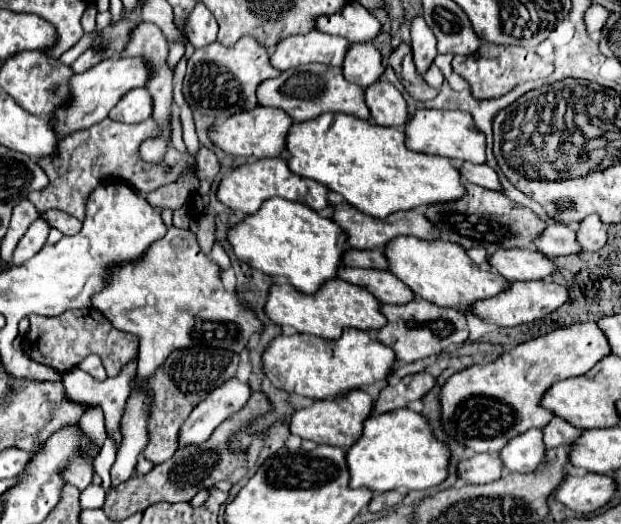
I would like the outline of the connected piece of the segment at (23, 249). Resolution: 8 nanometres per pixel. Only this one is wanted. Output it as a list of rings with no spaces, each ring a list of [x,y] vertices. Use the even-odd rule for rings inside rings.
[[[43,219],[33,221],[33,225],[29,225],[27,233],[21,237],[21,241],[17,243],[17,249],[13,253],[13,261],[15,265],[21,265],[25,259],[31,259],[47,241],[49,235],[49,225],[45,225]]]

